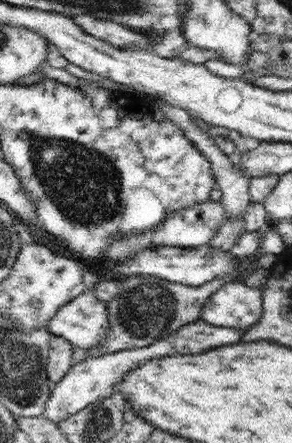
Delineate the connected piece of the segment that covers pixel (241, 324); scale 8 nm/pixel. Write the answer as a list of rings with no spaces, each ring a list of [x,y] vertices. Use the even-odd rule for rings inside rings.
[[[240,280],[223,283],[205,304],[203,319],[212,326],[250,330],[263,317],[263,293]]]

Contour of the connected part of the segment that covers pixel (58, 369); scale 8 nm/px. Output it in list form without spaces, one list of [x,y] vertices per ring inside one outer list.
[[[51,332],[49,338],[49,345],[47,371],[51,380],[50,388],[54,390],[73,367],[74,345],[61,334],[54,334],[53,332]]]

